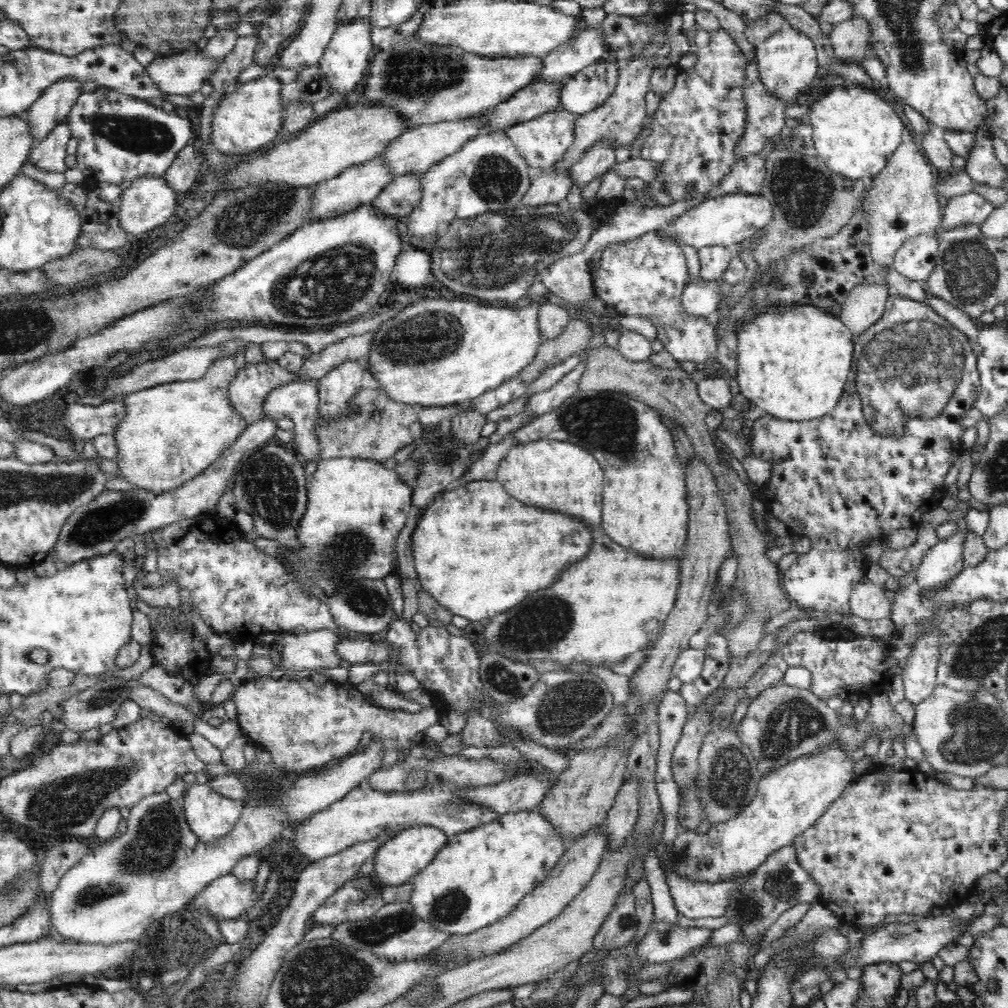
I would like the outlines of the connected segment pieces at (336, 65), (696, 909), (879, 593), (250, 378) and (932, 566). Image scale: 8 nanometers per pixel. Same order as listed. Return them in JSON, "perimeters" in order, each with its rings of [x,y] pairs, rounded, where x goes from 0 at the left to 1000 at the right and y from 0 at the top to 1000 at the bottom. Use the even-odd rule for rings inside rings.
{"perimeters":[[[[351,17],[341,21],[334,26],[328,41],[317,60],[316,64],[319,72],[325,76],[329,84],[329,93],[346,93],[355,81],[361,79],[361,71],[365,70],[367,52],[369,52],[369,26],[370,24],[363,17]]],[[[657,861],[657,864],[673,905],[688,913],[718,908],[724,891],[733,887],[735,879],[728,874],[708,878],[687,876],[671,869],[669,865],[661,865],[661,861]]],[[[854,576],[845,585],[842,596],[844,608],[857,615],[873,615],[882,612],[883,597],[879,584],[865,576]]],[[[276,358],[245,359],[228,379],[228,396],[237,410],[246,416],[247,422],[261,414],[268,389],[295,376],[294,369],[278,364]]],[[[950,525],[938,536],[933,535],[931,540],[928,540],[919,549],[917,556],[908,567],[908,581],[912,589],[939,578],[957,563],[954,550],[958,532],[961,529],[961,527],[954,528]]]]}

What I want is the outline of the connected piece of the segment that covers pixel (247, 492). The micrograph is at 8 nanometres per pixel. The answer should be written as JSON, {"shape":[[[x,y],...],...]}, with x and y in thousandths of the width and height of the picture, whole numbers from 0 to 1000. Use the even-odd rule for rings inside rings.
{"shape":[[[272,438],[260,440],[240,452],[231,470],[234,470],[230,484],[232,502],[234,506],[250,512],[256,532],[274,536],[291,550],[300,550],[302,539],[296,535],[296,526],[306,502],[307,485],[302,462],[294,455],[294,451]]]}

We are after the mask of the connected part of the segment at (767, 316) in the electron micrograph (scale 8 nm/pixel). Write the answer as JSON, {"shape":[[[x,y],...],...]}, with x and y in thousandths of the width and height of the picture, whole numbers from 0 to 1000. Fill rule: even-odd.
{"shape":[[[784,303],[774,305],[773,307],[761,306],[748,310],[746,315],[737,315],[733,318],[732,324],[729,324],[729,333],[732,337],[732,343],[730,345],[730,367],[732,369],[730,369],[730,375],[734,383],[735,392],[744,400],[748,400],[750,404],[760,408],[760,411],[782,417],[812,415],[827,407],[828,402],[831,401],[832,393],[836,392],[837,382],[839,381],[839,376],[844,366],[847,336],[843,326],[831,314],[825,313],[825,312],[806,303]]]}

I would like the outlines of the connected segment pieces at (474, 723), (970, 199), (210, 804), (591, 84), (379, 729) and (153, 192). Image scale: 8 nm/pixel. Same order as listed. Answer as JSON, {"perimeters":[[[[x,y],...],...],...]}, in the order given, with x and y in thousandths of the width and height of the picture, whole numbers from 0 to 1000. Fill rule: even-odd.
{"perimeters":[[[[468,706],[462,713],[464,719],[461,719],[453,728],[455,732],[458,732],[462,738],[466,738],[466,741],[481,742],[481,741],[493,741],[498,736],[498,731],[494,728],[491,718],[482,712],[480,712],[474,706]]],[[[958,190],[938,200],[935,210],[934,224],[937,228],[955,223],[956,221],[973,222],[989,206],[966,190]]],[[[208,777],[188,780],[180,793],[187,819],[203,836],[228,825],[243,801],[243,795],[223,791]]],[[[595,60],[563,78],[556,88],[557,107],[569,115],[591,109],[609,89],[613,64]]],[[[282,670],[241,677],[229,693],[236,705],[234,713],[240,728],[266,745],[270,755],[288,768],[322,762],[326,755],[352,747],[364,724],[374,730],[384,744],[397,745],[407,739],[415,726],[437,717],[442,709],[434,700],[425,700],[414,707],[375,700],[345,676],[313,680],[307,673],[286,675]]],[[[146,172],[137,174],[135,179],[125,188],[122,188],[119,198],[118,220],[121,228],[125,232],[136,234],[161,224],[173,212],[177,202],[181,200],[181,194],[167,184],[164,175],[153,175],[151,172]]]]}

